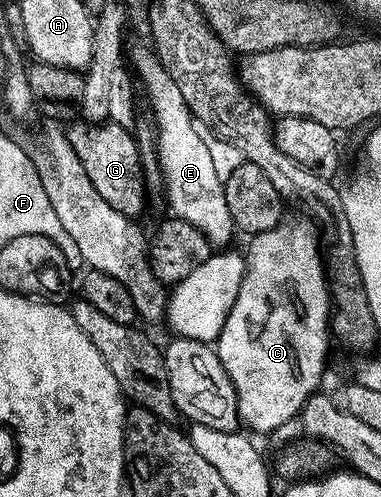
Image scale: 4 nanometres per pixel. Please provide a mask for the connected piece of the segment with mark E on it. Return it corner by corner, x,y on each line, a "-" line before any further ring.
136,45
131,47
130,49
130,65
136,68
135,76
138,78
140,76
140,81
144,84
144,89
148,92
148,101
152,104
152,110
150,110
150,116
153,121
156,123
156,150
158,151
158,155
160,156
160,170
164,172
164,187
166,190
166,198
168,197
168,205
173,214
175,216
181,217
182,219
186,219
186,223
194,223
194,227
198,227
198,231
202,231
202,235
206,235
206,239
212,246
214,247
228,247
233,243
232,241
232,233
234,234
234,226
232,223
232,216
230,215
230,207
226,207
226,195
224,194
224,182
220,181
217,176
217,172
214,171
213,160
210,159
209,148
206,147
206,144
202,143
202,138
194,131
194,123
196,122
196,117
193,116
193,113
190,107
187,106
186,100
182,97
182,91
179,90
178,84
174,83
174,79
170,77
167,73
166,67
163,66
160,58
157,57
157,54
153,52
151,48
147,45

